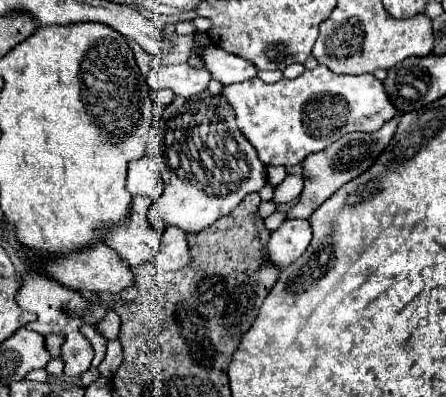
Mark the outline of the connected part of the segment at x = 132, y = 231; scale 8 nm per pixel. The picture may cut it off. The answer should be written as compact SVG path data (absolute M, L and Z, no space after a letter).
M135 196L131 204L131 220L121 228L113 230L113 234L107 234L105 238L105 244L111 246L131 266L153 260L159 250L161 232L155 226L151 226L147 218L149 206L149 198Z

